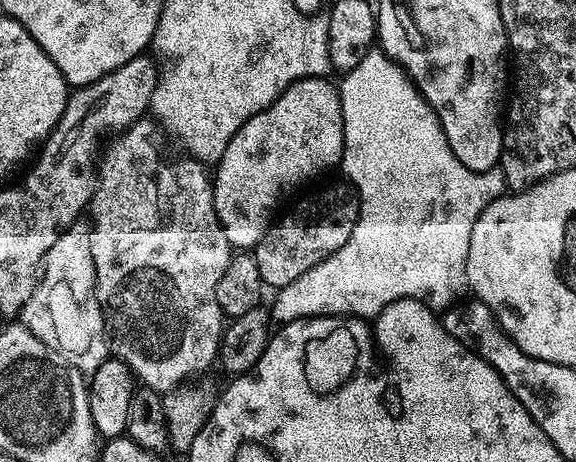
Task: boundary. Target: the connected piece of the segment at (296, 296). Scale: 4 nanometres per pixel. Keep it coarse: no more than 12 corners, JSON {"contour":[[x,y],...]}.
{"contour":[[382,49],[338,84],[349,241],[274,292],[282,325],[442,313],[504,194]]}

